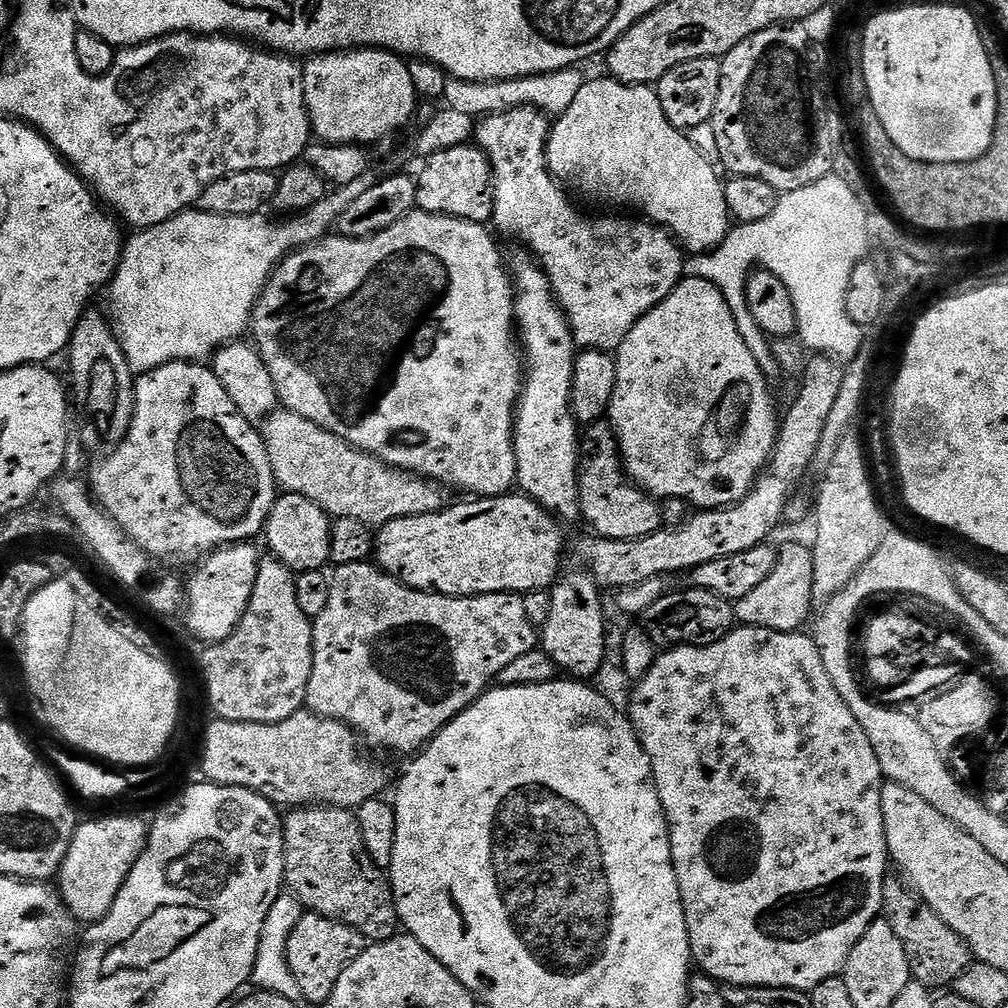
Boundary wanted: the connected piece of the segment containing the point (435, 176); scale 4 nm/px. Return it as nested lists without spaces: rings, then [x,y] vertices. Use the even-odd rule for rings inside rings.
[[[466,143],[452,149],[434,153],[423,161],[424,169],[416,182],[416,208],[421,212],[433,212],[439,216],[453,216],[459,220],[469,220],[472,224],[487,225],[492,220],[492,167],[488,156],[481,148]]]

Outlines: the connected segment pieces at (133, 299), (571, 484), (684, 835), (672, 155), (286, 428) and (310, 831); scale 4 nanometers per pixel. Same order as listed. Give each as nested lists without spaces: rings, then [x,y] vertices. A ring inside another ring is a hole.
[[[398,152],[385,162],[384,170],[376,164],[370,164],[362,174],[346,184],[333,187],[313,208],[293,215],[287,219],[290,221],[286,224],[275,224],[274,221],[267,220],[264,214],[223,216],[213,212],[185,210],[166,222],[137,231],[132,234],[136,236],[129,240],[127,237],[122,248],[120,265],[116,268],[116,275],[112,277],[107,292],[109,291],[108,296],[112,299],[110,327],[116,333],[116,340],[133,373],[152,372],[153,369],[174,360],[204,362],[229,342],[239,341],[243,337],[240,335],[249,331],[256,302],[268,285],[268,279],[276,271],[277,264],[285,256],[307,248],[317,240],[323,240],[333,231],[342,210],[346,210],[350,202],[356,201],[365,190],[370,190],[383,180],[386,171],[399,173],[403,169],[400,167],[407,160],[406,153]]]
[[[518,248],[510,262],[514,274],[514,318],[517,329],[522,329],[525,373],[524,390],[520,393],[520,403],[516,405],[516,484],[523,495],[547,508],[561,521],[577,519],[580,516],[580,453],[582,432],[572,412],[572,383],[575,376],[578,345],[573,338],[572,328],[564,309],[553,294],[543,267],[531,253]]]
[[[737,626],[733,628],[726,638],[722,638],[713,644],[689,644],[687,646],[672,646],[661,651],[656,657],[654,666],[635,685],[632,692],[632,701],[626,707],[626,715],[636,730],[636,736],[644,753],[648,755],[648,761],[652,764],[652,780],[660,805],[664,811],[664,821],[668,824],[668,841],[672,847],[672,865],[676,871],[676,881],[680,891],[680,901],[684,907],[684,917],[689,932],[689,942],[692,947],[692,958],[695,967],[705,976],[711,976],[721,985],[737,984],[741,990],[749,988],[789,988],[790,990],[802,990],[811,993],[818,982],[826,982],[826,978],[840,976],[844,970],[844,964],[850,958],[850,950],[858,946],[862,934],[881,915],[884,899],[884,877],[890,872],[890,857],[888,843],[886,842],[886,830],[884,829],[884,815],[882,814],[882,790],[886,783],[886,777],[882,766],[878,762],[878,754],[874,754],[874,746],[870,746],[870,738],[866,738],[866,730],[858,726],[858,718],[850,714],[850,706],[842,702],[842,694],[834,690],[834,682],[830,682],[830,674],[826,674],[826,666],[822,666],[822,654],[818,650],[815,639],[811,635],[804,636],[803,631],[779,632],[778,630],[766,630],[765,628],[746,628]]]
[[[611,78],[589,79],[582,90],[578,90],[570,110],[555,117],[548,134],[548,169],[561,185],[600,204],[621,204],[624,208],[633,208],[636,211],[633,213],[671,232],[692,254],[712,251],[730,231],[724,197],[725,181],[720,180],[716,168],[717,165],[702,158],[687,135],[674,127],[670,118],[666,118],[666,110],[662,110],[655,87],[647,84],[624,84]]]
[[[287,410],[273,412],[263,421],[262,435],[277,485],[285,493],[293,492],[304,495],[317,506],[324,508],[332,518],[350,517],[369,526],[383,526],[393,523],[400,517],[421,516],[424,513],[438,512],[451,503],[451,491],[445,485],[440,485],[435,480],[419,476],[416,473],[390,467],[376,456],[372,456],[360,448],[355,448],[342,438],[330,434],[330,430],[302,418],[297,412]]]
[[[309,805],[291,809],[284,821],[284,876],[285,883],[305,904],[305,909],[329,916],[360,932],[372,942],[388,940],[397,935],[398,917],[392,901],[392,886],[385,871],[370,858],[362,840],[359,817],[349,809],[335,806]]]

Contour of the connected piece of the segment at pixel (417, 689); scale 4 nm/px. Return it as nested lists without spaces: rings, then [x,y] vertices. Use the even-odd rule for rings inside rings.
[[[372,562],[341,564],[335,571],[337,572],[330,576],[332,589],[326,602],[326,610],[314,617],[312,626],[314,662],[306,704],[315,715],[342,720],[361,737],[369,736],[376,744],[389,744],[400,752],[419,753],[456,715],[466,711],[475,700],[479,700],[489,685],[497,679],[499,672],[510,666],[510,662],[538,648],[538,628],[530,622],[526,614],[523,595],[515,592],[495,592],[485,596],[442,596],[438,592],[419,592],[416,588],[407,588],[402,581]]]

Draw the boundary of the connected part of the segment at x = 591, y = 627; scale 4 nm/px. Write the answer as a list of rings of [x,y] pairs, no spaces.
[[[585,574],[577,580],[557,579],[550,591],[552,605],[550,618],[542,628],[542,649],[556,663],[557,669],[564,668],[569,677],[592,678],[604,664],[604,604],[600,601],[602,588],[591,575]]]

